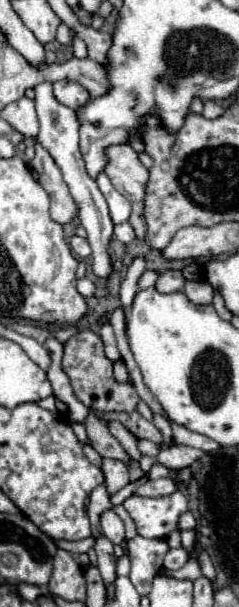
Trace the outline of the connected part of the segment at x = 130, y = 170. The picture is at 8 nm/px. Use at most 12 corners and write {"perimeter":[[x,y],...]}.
{"perimeter":[[130,145],[108,147],[106,175],[132,201],[138,239],[148,227],[144,195],[148,171]]}

